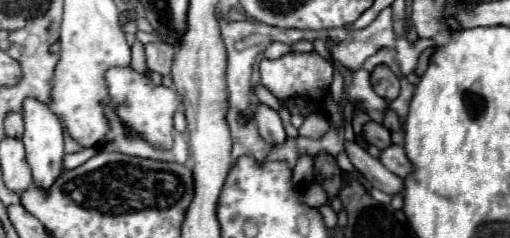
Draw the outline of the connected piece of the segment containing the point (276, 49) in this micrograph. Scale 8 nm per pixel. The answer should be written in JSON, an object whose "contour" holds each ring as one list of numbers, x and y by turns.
{"contour":[[271,43,271,47,267,47,267,49,264,52,264,56,267,59,277,59,281,57,281,55,287,55,287,53,291,53,293,49,289,47,289,45,285,45,285,43]]}

